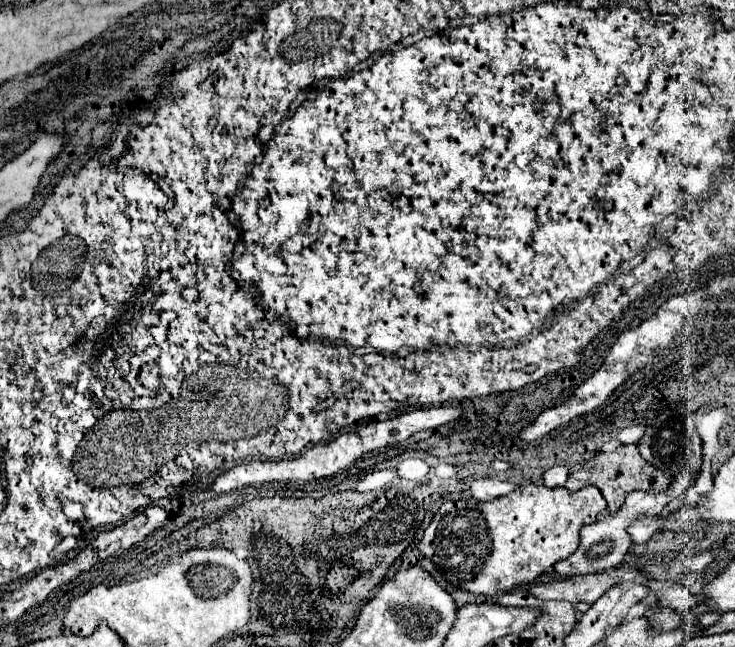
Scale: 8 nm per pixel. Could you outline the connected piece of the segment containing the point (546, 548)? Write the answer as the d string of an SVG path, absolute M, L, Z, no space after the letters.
M529 483L491 501L477 501L477 499L447 501L441 505L437 515L425 529L423 539L419 543L419 551L437 565L437 569L449 583L477 595L497 597L499 593L513 591L519 585L533 583L541 573L545 573L557 561L573 555L579 547L581 527L593 523L597 515L605 509L607 503L601 491L593 485L583 487L579 491L569 491L565 487L549 489L545 485Z

